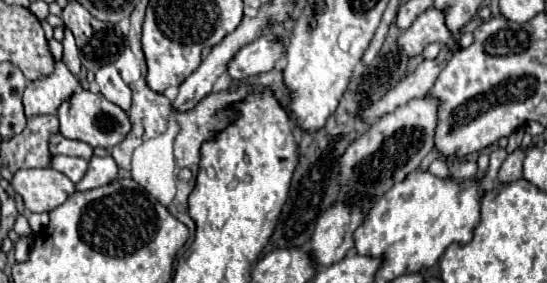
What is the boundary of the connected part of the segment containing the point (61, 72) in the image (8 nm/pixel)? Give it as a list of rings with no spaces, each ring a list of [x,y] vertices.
[[[59,61],[55,63],[53,75],[47,79],[31,81],[25,87],[23,93],[23,105],[25,115],[45,115],[45,113],[57,113],[63,101],[67,101],[79,85],[79,79],[73,77],[73,73]]]

